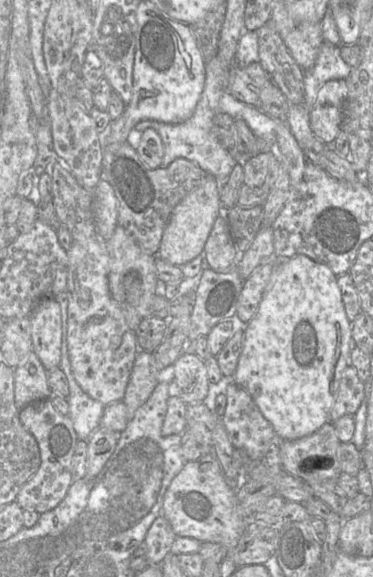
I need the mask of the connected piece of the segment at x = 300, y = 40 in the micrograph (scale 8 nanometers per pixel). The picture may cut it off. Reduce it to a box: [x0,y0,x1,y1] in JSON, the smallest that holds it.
[281,23,324,72]

